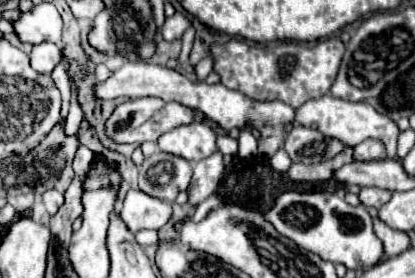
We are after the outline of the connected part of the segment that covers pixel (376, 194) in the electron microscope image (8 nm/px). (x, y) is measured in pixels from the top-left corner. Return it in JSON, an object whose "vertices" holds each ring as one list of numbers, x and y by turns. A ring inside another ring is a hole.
{"vertices":[[364,187,364,189,360,189,358,197,360,197,364,207,376,207,376,209,380,209,384,203,390,201,392,193,384,191,384,189,376,189,376,187]]}

